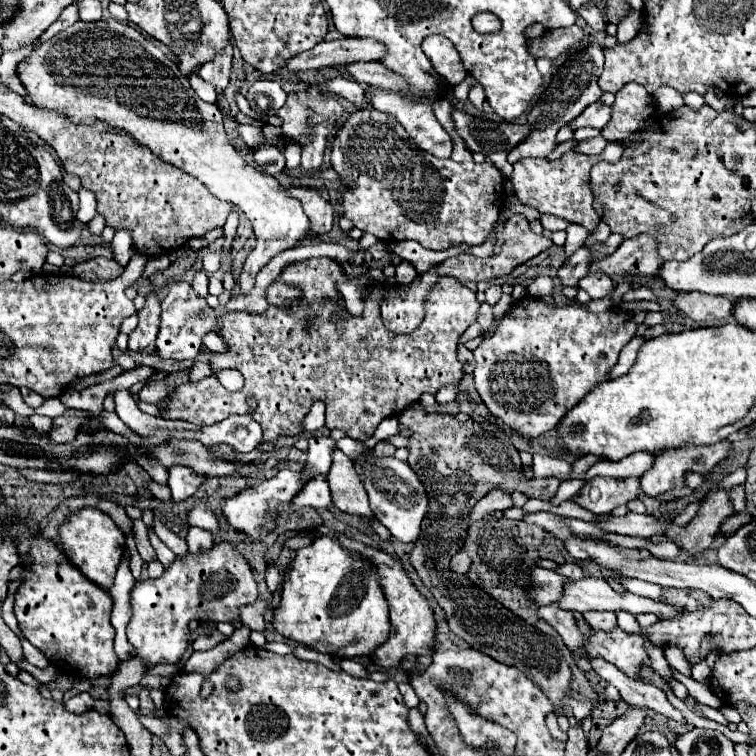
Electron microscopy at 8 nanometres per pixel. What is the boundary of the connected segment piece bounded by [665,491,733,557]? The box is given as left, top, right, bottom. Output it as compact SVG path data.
M711 491L703 497L699 513L685 527L669 527L665 535L671 541L677 541L679 549L691 557L701 555L715 539L719 525L733 515L733 505L727 491Z

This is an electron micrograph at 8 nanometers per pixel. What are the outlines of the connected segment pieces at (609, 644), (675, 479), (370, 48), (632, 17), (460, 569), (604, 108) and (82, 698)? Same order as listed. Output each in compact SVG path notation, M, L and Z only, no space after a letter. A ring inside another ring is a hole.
M619 627L613 631L593 629L593 635L587 641L587 649L589 655L601 655L633 679L637 679L639 663L649 665L649 657L643 651L641 635L629 635Z
M719 441L715 445L693 447L685 445L679 449L669 449L655 457L655 465L641 477L641 489L649 497L669 493L673 487L685 485L685 473L697 471L702 475L710 473L715 465L715 457L727 457L731 441Z
M339 39L339 41L321 41L317 47L295 55L285 61L285 69L291 73L333 67L335 63L351 61L379 61L383 57L383 47L375 39Z
M631 11L621 23L619 23L619 31L617 31L617 41L619 43L629 43L631 39L635 39L635 35L639 33L641 29L641 23L643 23L643 13L637 13L637 11Z
M465 549L459 551L459 553L451 559L451 569L455 569L457 573L467 573L469 567L471 567L471 557L469 557L469 553L467 553Z
M601 101L597 103L591 103L577 119L573 119L569 125L573 129L579 129L579 127L597 127L597 129L603 129L611 119L611 105L605 105Z
M79 693L79 695L63 701L63 705L65 705L69 711L73 711L73 713L85 713L85 711L93 709L93 701L95 701L95 699L93 699L89 693Z

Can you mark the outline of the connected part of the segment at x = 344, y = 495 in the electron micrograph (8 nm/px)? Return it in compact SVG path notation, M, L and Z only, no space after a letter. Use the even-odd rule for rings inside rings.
M339 449L333 451L333 463L331 463L327 481L331 487L333 503L341 511L373 519L373 511L369 509L369 501L367 501L363 483L357 475L353 463L349 463L349 459L345 459L345 455L341 455Z

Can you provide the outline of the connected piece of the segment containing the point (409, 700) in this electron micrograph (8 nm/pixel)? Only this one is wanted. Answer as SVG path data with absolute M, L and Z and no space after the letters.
M399 683L399 691L401 691L401 695L403 695L407 707L419 705L419 699L417 699L417 695L415 695L415 691L413 691L413 687L411 687L409 683Z

